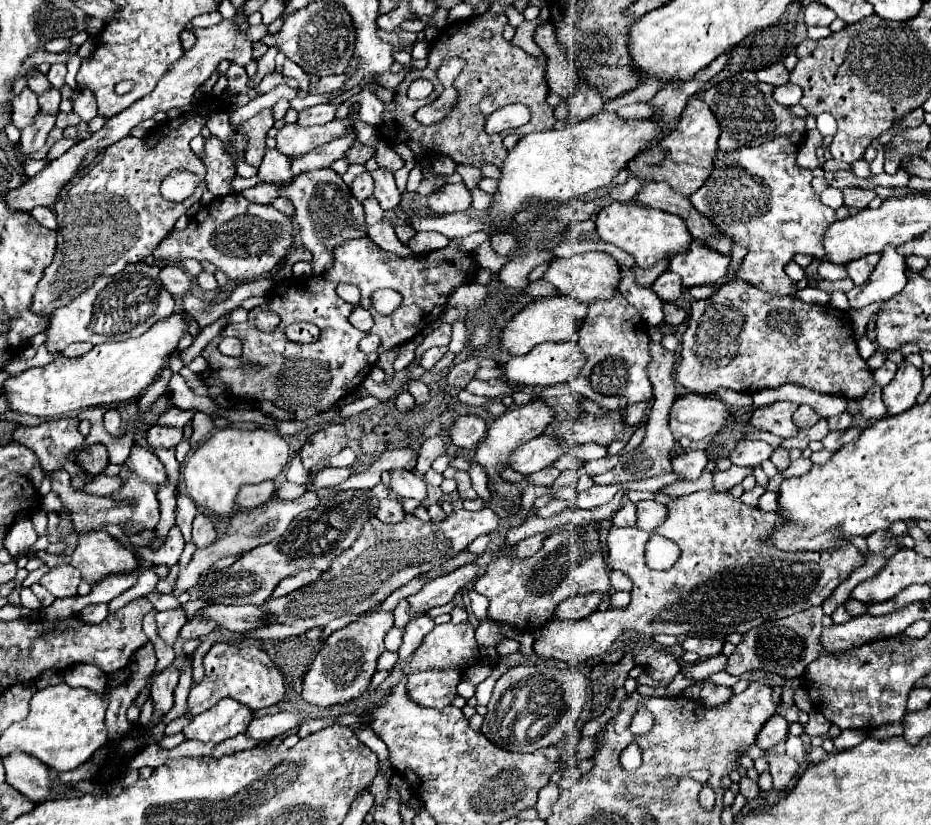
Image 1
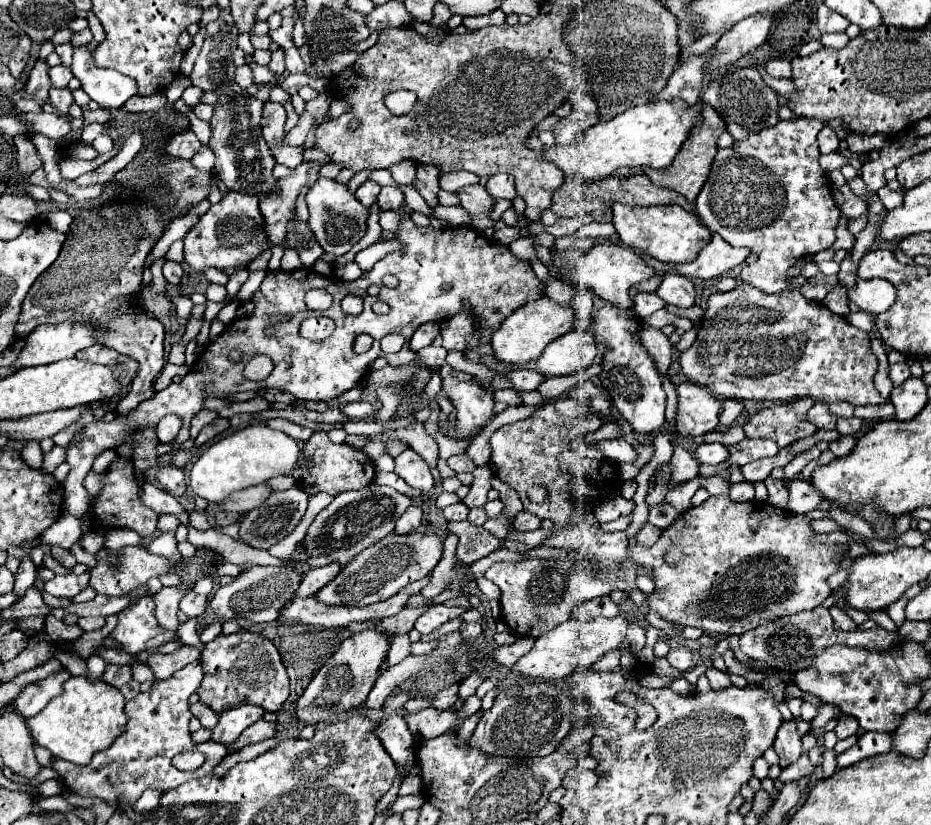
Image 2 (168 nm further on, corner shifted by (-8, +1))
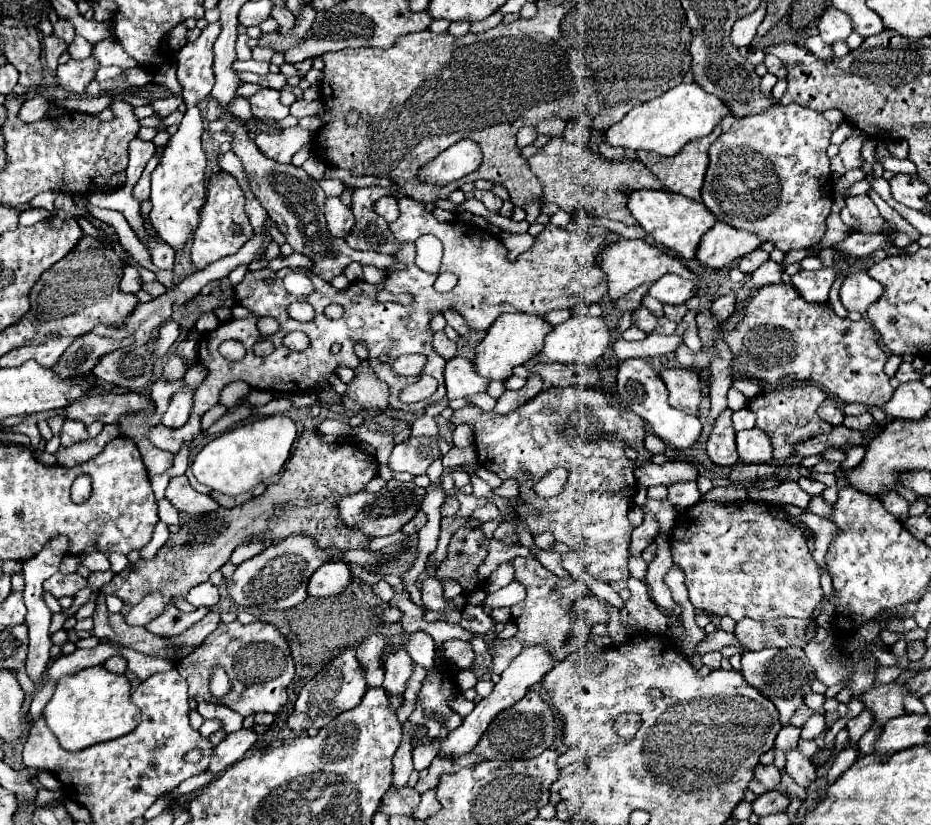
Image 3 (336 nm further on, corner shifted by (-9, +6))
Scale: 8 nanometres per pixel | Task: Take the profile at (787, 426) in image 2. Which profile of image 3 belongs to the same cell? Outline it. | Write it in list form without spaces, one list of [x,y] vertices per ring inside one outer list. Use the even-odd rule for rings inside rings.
[[[796,385],[796,387],[784,387],[776,391],[768,391],[760,397],[754,397],[748,401],[748,409],[756,415],[756,427],[762,429],[774,447],[774,459],[784,461],[794,455],[794,449],[798,443],[804,443],[820,433],[828,433],[832,429],[830,423],[822,421],[816,413],[818,405],[826,399],[826,393],[818,389],[816,385]]]

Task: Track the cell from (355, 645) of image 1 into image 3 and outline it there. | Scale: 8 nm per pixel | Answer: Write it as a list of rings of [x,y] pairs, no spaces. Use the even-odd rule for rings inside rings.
[[[348,649],[346,653],[342,653],[336,659],[332,659],[330,665],[326,665],[326,669],[322,669],[322,673],[318,673],[300,691],[300,695],[296,699],[296,705],[294,705],[294,711],[288,717],[288,727],[294,733],[304,733],[308,727],[322,729],[334,717],[338,717],[342,711],[354,709],[362,701],[364,693],[366,693],[366,681],[364,681],[362,667],[360,667],[360,663],[356,659],[356,651]]]

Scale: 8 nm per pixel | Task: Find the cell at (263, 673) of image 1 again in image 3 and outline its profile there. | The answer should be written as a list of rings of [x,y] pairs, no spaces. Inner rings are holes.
[[[234,621],[220,623],[218,629],[210,633],[210,637],[206,637],[204,645],[198,651],[176,663],[176,669],[188,681],[188,697],[196,699],[198,703],[220,703],[240,713],[242,717],[248,717],[260,711],[278,713],[284,707],[288,699],[286,687],[294,677],[294,659],[290,657],[290,647],[286,645],[286,639],[272,623],[256,621],[244,625],[240,621]],[[214,663],[220,663],[232,679],[232,693],[228,693],[220,701],[216,697],[210,697],[208,691],[210,671]]]

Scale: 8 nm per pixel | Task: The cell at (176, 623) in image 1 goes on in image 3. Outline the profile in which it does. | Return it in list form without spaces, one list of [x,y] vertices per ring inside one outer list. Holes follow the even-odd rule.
[[[210,581],[202,583],[202,585],[196,585],[190,589],[190,593],[186,595],[186,601],[196,605],[196,607],[202,607],[202,605],[216,605],[220,601],[220,593],[218,593],[218,587],[212,585]]]

